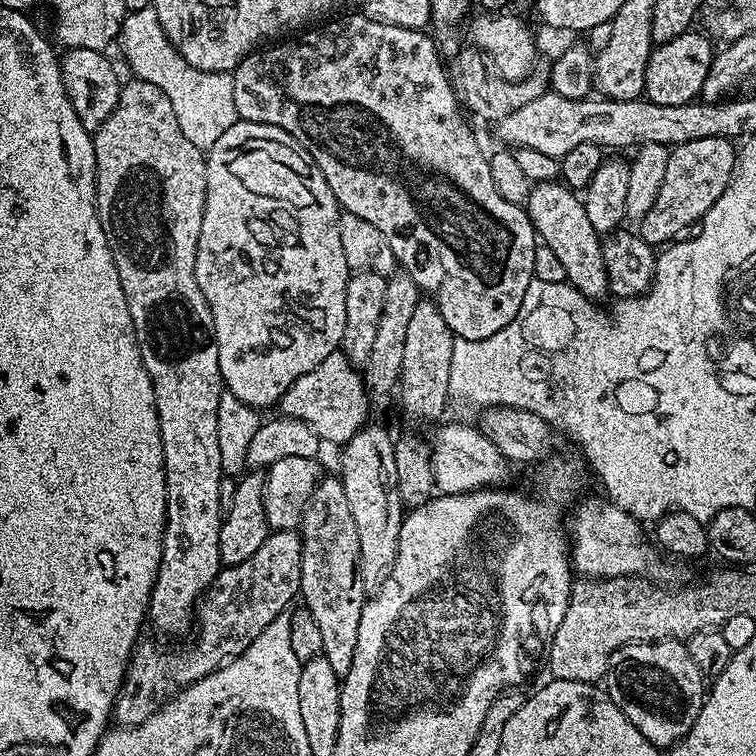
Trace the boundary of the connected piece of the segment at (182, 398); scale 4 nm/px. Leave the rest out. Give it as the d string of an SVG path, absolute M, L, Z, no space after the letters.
M135 78L129 79L120 89L120 97L118 98L116 105L114 106L112 113L106 117L100 126L96 128L96 131L92 137L92 145L94 146L94 162L96 163L96 213L98 218L102 222L102 230L106 234L108 239L108 245L112 251L112 257L114 258L114 266L118 270L118 278L122 282L122 290L126 294L126 306L130 310L130 318L132 319L132 325L136 331L136 341L140 347L140 353L142 354L142 362L146 366L146 370L150 374L150 382L154 386L154 398L156 399L156 413L158 414L158 422L160 423L160 437L162 438L162 454L164 455L164 473L166 474L166 526L164 527L164 541L162 542L162 562L158 566L158 578L154 582L152 587L152 597L148 600L148 610L146 613L147 619L152 620L152 624L160 632L165 632L168 636L180 636L183 632L188 632L192 628L192 618L194 622L194 613L197 611L198 605L201 603L202 597L207 593L208 587L211 586L215 580L216 576L221 570L220 555L218 554L218 542L220 541L220 522L222 519L222 513L220 507L218 506L218 486L220 485L220 480L225 476L224 470L222 468L221 451L218 450L218 404L219 398L226 391L224 386L224 379L220 373L220 367L218 366L218 346L216 345L216 339L212 336L212 315L210 314L210 306L206 302L206 298L202 298L202 290L198 290L198 282L194 278L194 258L196 257L196 251L198 250L198 234L202 228L202 214L204 213L204 202L206 200L206 156L205 153L198 146L194 146L194 142L190 142L190 138L186 138L186 134L182 134L182 126L178 126L178 117L174 115L174 106L170 106L170 98L166 98L166 94L162 94L162 90L158 90L158 86L154 86L150 82L145 80L138 80Z

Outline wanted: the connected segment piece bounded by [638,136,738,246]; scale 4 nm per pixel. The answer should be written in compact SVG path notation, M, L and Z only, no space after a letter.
M711 136L675 145L666 162L666 174L658 190L657 200L644 219L639 221L638 234L648 244L664 246L679 237L687 224L695 225L703 221L710 206L714 206L714 202L722 196L722 190L736 173L737 155L737 145L726 136Z

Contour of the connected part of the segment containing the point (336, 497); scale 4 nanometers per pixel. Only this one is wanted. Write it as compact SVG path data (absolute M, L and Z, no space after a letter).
M325 475L317 482L304 507L298 531L302 541L299 599L314 614L314 623L322 634L322 655L330 662L334 674L343 678L350 670L350 662L354 662L366 589L360 569L358 526L354 526L354 514L350 514L344 482L339 475Z

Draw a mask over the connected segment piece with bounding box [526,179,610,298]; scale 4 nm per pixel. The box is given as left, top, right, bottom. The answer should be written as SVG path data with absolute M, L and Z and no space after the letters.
M559 179L542 180L531 185L528 192L526 211L532 225L536 228L537 237L562 261L566 266L567 283L583 292L589 298L609 295L606 262L602 262L600 249L601 233L590 226L590 217L586 214L583 199L567 184Z

